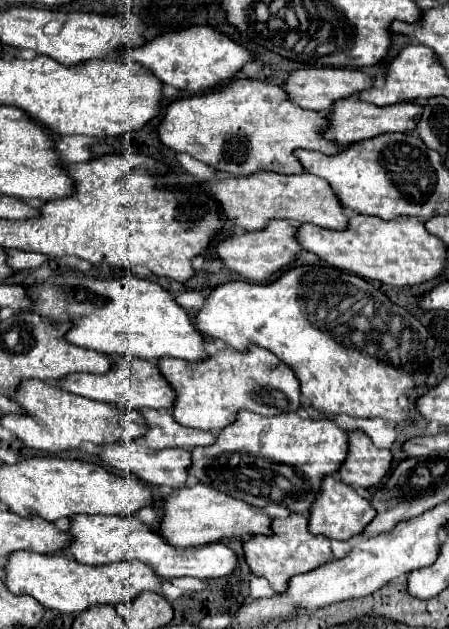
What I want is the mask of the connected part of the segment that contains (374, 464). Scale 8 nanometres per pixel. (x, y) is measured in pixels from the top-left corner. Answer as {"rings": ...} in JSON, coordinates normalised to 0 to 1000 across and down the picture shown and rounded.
{"rings":[[[777,688],[777,730],[759,739],[759,765],[782,774],[835,777],[849,774],[871,752],[875,723],[862,714],[840,714],[813,688]]]}

